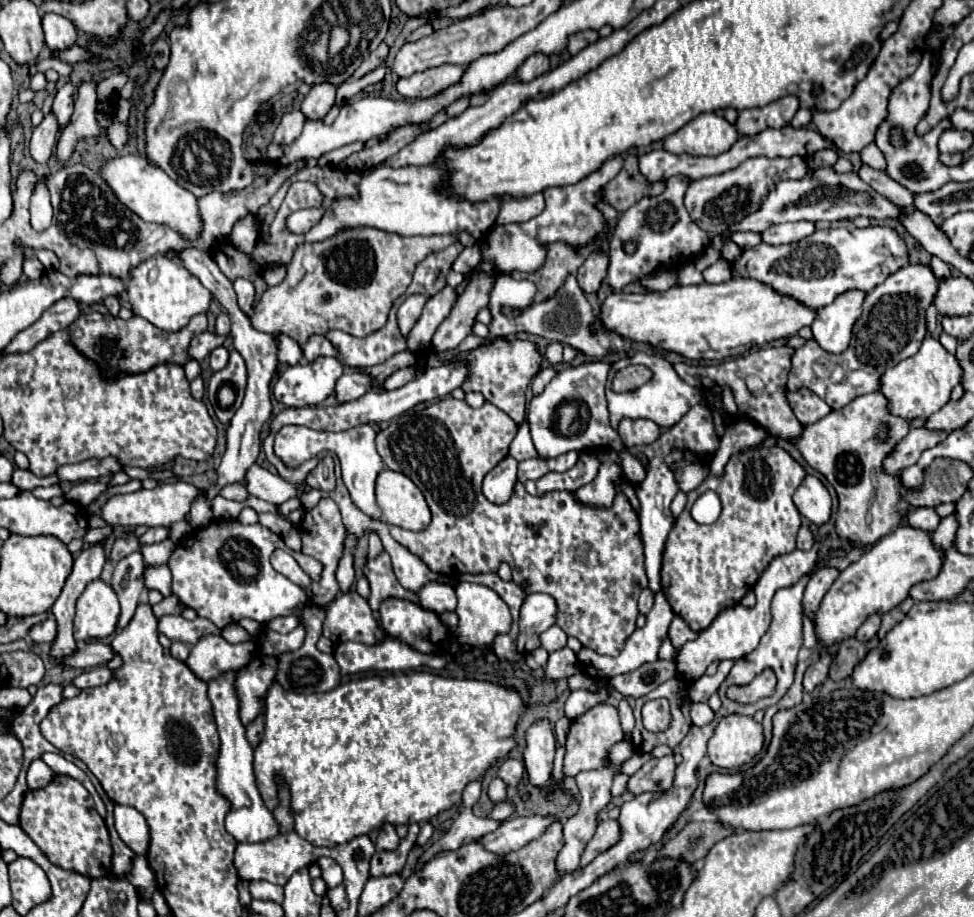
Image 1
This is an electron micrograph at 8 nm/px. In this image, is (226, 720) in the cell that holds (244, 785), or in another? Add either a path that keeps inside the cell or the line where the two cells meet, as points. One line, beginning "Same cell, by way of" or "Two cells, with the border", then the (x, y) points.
Same cell, by way of (238, 739)

